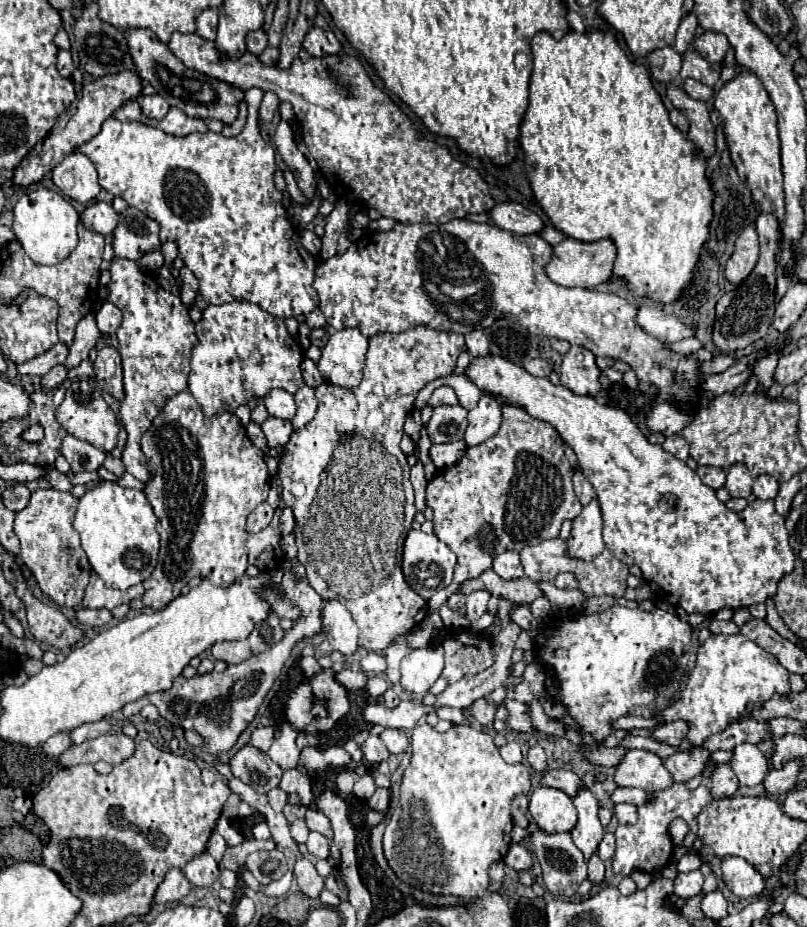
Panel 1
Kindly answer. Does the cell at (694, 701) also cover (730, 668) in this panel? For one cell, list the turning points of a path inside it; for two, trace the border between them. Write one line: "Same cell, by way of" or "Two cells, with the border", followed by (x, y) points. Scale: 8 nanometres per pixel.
Same cell, by way of (698, 694), (728, 695)

